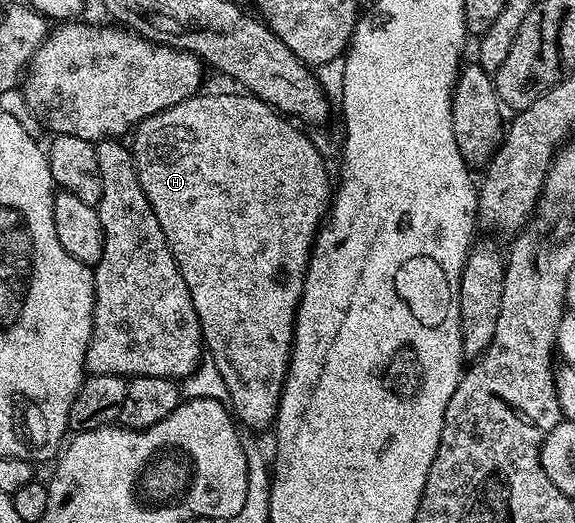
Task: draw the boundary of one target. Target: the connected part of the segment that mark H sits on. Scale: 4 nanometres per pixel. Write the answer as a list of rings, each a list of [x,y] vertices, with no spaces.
[[[236,91],[240,93],[208,93],[203,95],[197,95],[194,97],[187,97],[182,103],[178,103],[174,107],[170,107],[166,111],[158,111],[154,115],[150,115],[141,121],[136,126],[134,132],[130,137],[130,148],[132,151],[132,158],[134,159],[134,167],[136,168],[136,174],[138,175],[138,183],[142,183],[142,191],[146,191],[146,199],[150,203],[150,207],[154,211],[154,215],[158,215],[158,223],[162,227],[162,235],[166,235],[166,243],[170,247],[170,251],[174,255],[174,259],[178,263],[180,268],[180,274],[182,279],[186,279],[186,287],[190,291],[190,299],[194,303],[194,311],[198,315],[200,320],[200,334],[204,337],[204,347],[207,356],[210,361],[217,365],[217,369],[222,379],[225,380],[225,385],[228,388],[227,400],[230,402],[230,409],[233,414],[239,419],[239,422],[243,425],[249,425],[252,429],[264,429],[273,424],[276,419],[276,412],[280,406],[280,396],[284,390],[284,380],[288,374],[288,361],[292,357],[292,336],[296,330],[296,309],[300,305],[300,296],[302,295],[302,287],[304,286],[304,276],[308,270],[308,256],[312,254],[312,244],[316,241],[316,234],[319,233],[321,225],[324,224],[329,208],[332,204],[334,196],[334,181],[328,178],[328,169],[324,166],[324,157],[316,150],[316,145],[303,133],[300,128],[297,127],[287,116],[281,115],[272,106],[266,104],[265,101],[260,100],[255,95],[249,95],[244,91]]]

